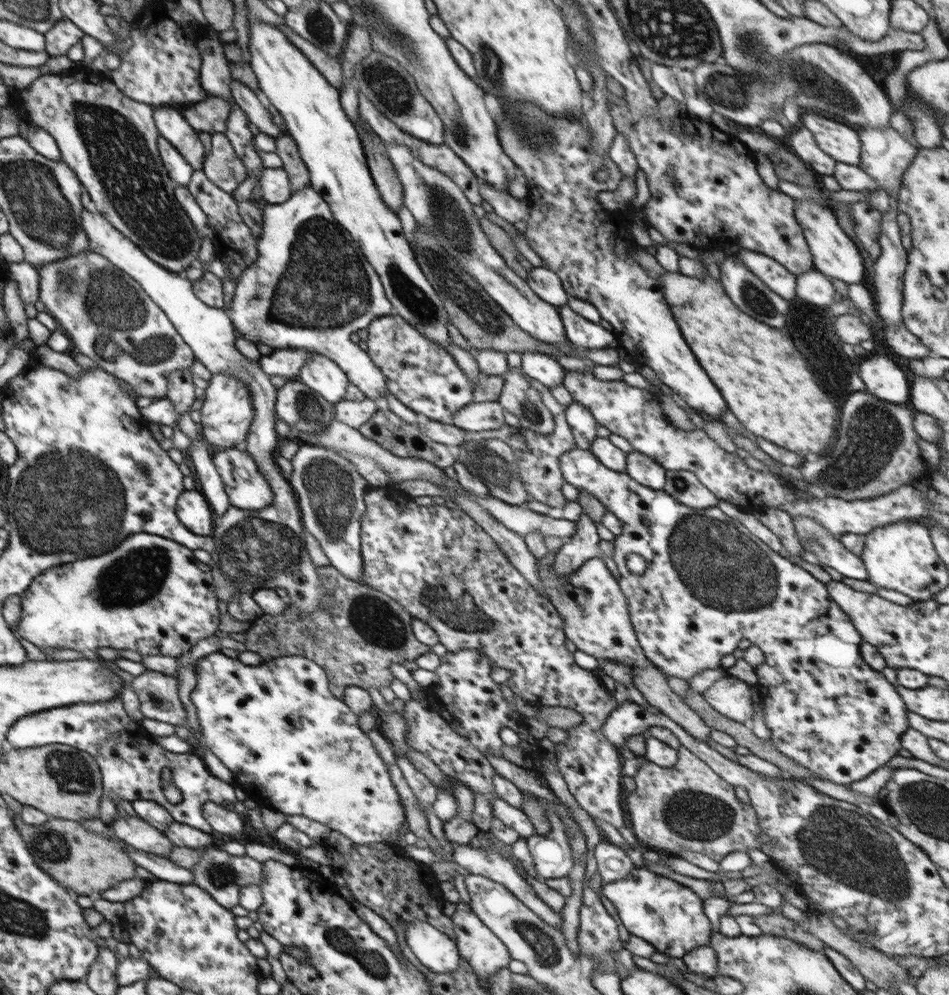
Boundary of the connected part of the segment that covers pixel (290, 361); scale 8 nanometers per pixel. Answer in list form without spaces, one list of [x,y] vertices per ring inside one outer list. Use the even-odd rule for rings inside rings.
[[[276,349],[269,356],[261,356],[259,359],[259,367],[261,370],[269,376],[284,376],[285,378],[297,379],[299,371],[306,364],[308,355],[314,353],[308,353],[306,351],[296,351],[296,349]]]

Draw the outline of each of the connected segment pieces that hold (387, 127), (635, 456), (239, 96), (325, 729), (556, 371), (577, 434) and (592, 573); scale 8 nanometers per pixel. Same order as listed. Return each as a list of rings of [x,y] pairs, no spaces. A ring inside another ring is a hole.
[[[359,92],[359,114],[360,118],[364,119],[371,129],[388,144],[404,144],[404,132],[398,128],[384,113],[379,112],[370,100],[364,94]]]
[[[634,451],[627,454],[625,473],[630,475],[638,484],[652,489],[665,487],[666,469],[662,468],[652,458]]]
[[[238,80],[231,82],[231,91],[235,104],[247,114],[247,119],[256,124],[259,132],[276,139],[281,135],[280,128],[272,122],[272,115],[266,108],[266,103],[259,99],[259,94],[246,87]]]
[[[218,650],[197,660],[195,676],[197,677],[197,683],[191,692],[191,700],[196,706],[201,738],[197,740],[194,737],[192,743],[200,746],[199,742],[201,742],[201,746],[208,748],[231,770],[240,795],[252,800],[262,808],[277,810],[288,816],[305,816],[310,820],[328,826],[332,831],[340,831],[350,842],[361,846],[386,842],[391,834],[398,833],[402,825],[408,822],[406,811],[404,811],[400,795],[398,795],[392,783],[387,766],[378,754],[374,743],[368,738],[367,733],[359,727],[357,723],[359,721],[358,715],[344,701],[336,698],[328,690],[325,670],[315,663],[314,658],[301,655],[281,656],[273,657],[273,659],[264,661],[258,666],[250,666],[244,664],[240,659],[228,657]]]
[[[524,352],[521,360],[522,372],[532,380],[544,384],[549,389],[563,384],[565,370],[553,357],[540,352]]]
[[[573,400],[565,407],[565,416],[576,440],[576,447],[589,450],[592,442],[597,438],[597,422],[592,413],[585,406]]]
[[[600,557],[590,558],[578,567],[580,574],[570,574],[568,582],[582,594],[576,598],[560,600],[558,612],[564,619],[566,638],[576,643],[578,650],[600,660],[610,660],[615,663],[630,666],[653,666],[640,646],[629,615],[629,604],[626,595],[620,590],[618,580],[610,573]],[[578,600],[578,602],[574,602]],[[576,606],[576,610],[574,610]]]

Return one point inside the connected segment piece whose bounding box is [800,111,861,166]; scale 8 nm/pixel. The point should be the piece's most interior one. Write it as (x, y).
(841, 142)

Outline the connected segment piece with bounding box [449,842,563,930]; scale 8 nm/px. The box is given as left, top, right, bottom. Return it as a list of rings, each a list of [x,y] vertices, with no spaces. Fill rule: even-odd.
[[[449,843],[453,851],[452,860],[458,865],[467,868],[470,874],[482,875],[491,878],[493,881],[503,884],[510,892],[513,892],[532,912],[535,912],[544,923],[562,930],[561,913],[554,912],[543,900],[537,897],[534,889],[525,881],[525,877],[520,873],[520,868],[514,865],[513,860],[502,857],[500,852],[487,852],[481,848],[472,848],[468,844],[459,846],[456,843]]]

